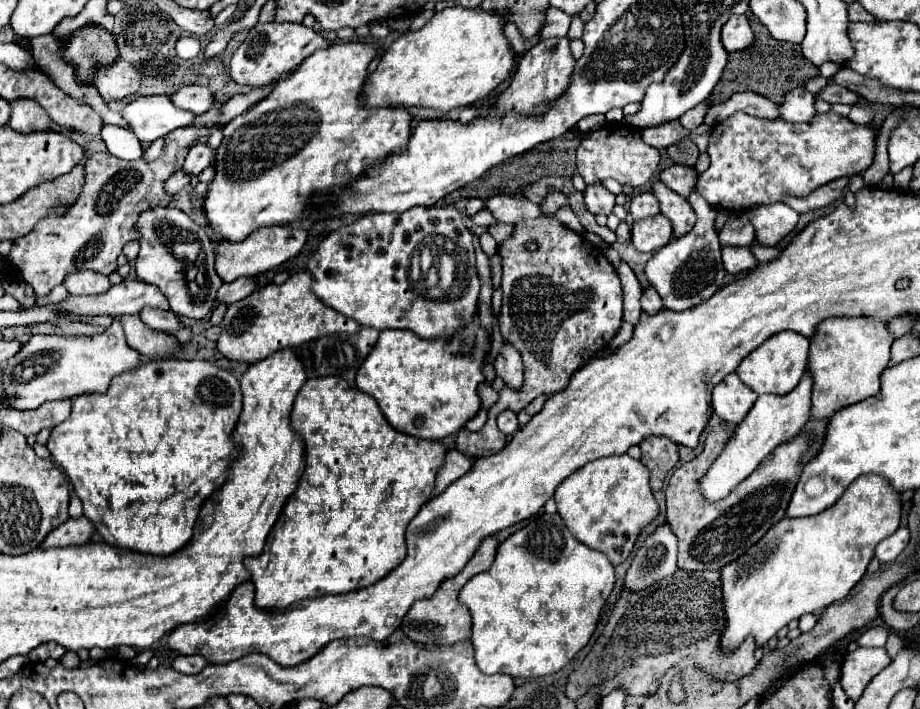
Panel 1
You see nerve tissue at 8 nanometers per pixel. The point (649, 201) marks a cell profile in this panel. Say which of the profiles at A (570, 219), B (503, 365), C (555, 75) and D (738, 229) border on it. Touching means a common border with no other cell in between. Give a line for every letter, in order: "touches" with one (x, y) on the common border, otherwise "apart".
A: apart
B: apart
C: apart
D: apart

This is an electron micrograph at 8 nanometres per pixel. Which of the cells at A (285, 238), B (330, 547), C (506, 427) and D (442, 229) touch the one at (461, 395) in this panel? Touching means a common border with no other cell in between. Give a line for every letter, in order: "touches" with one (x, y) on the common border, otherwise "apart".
A: apart
B: touches (389, 422)
C: apart
D: touches (432, 338)

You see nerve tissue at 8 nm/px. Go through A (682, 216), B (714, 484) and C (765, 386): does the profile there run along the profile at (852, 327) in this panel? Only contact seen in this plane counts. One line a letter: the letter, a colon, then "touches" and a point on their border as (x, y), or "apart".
A: apart
B: touches (811, 391)
C: touches (808, 354)

